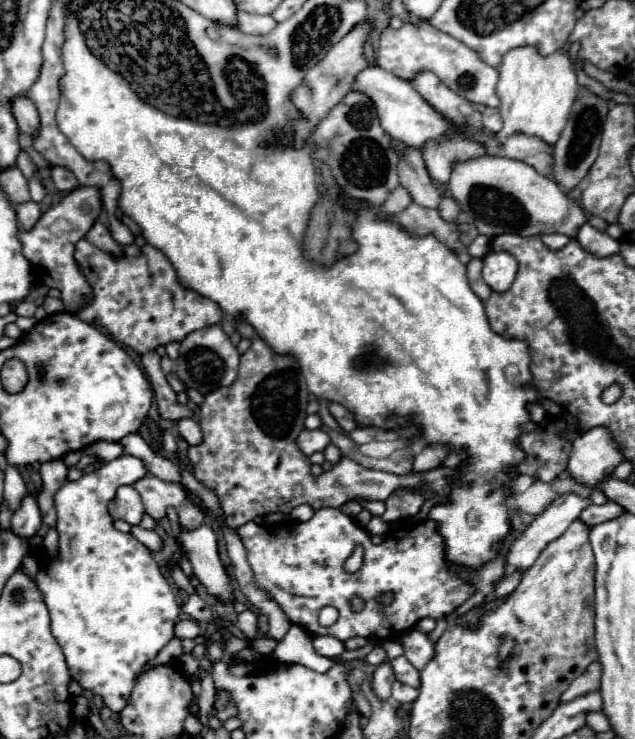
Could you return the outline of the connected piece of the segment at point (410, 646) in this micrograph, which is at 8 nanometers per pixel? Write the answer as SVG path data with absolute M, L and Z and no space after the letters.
M408 629L406 633L402 633L400 643L404 647L406 659L416 669L422 669L422 665L426 665L426 661L430 661L430 657L434 655L434 643L418 629Z

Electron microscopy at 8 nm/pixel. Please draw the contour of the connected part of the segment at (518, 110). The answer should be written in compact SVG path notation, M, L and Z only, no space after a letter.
M532 45L516 47L502 57L498 71L500 71L498 97L502 101L500 115L504 119L504 127L496 137L504 141L514 133L524 133L524 135L542 137L546 143L554 145L580 93L576 69L570 61L568 51L558 49L552 55L542 55L538 47Z

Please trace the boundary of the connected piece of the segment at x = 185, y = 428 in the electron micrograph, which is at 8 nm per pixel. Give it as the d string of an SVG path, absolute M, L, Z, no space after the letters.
M180 419L178 421L180 435L188 441L188 445L200 445L202 443L202 429L194 419Z

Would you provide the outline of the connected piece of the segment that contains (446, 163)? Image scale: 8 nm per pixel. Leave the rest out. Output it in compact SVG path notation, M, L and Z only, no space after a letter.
M454 137L454 141L442 141L442 145L430 145L430 149L422 149L422 155L430 169L430 177L434 177L434 181L438 183L446 183L450 179L450 169L454 161L480 157L484 153L486 149L482 149L482 145L466 141L466 137Z

